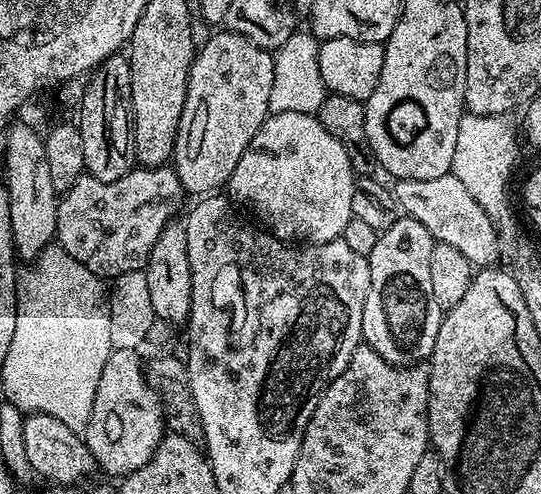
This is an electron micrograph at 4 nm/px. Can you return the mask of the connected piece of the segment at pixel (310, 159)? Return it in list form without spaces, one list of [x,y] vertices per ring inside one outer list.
[[[285,111],[271,113],[265,123],[261,123],[257,135],[253,135],[253,143],[249,143],[245,155],[241,155],[225,189],[236,202],[244,201],[245,204],[252,205],[263,216],[262,224],[280,241],[320,245],[342,238],[345,223],[352,219],[356,180],[357,174],[351,169],[345,147],[341,147],[341,143],[337,143],[337,139],[333,139],[333,135],[325,131],[325,127],[321,127],[318,116]]]

